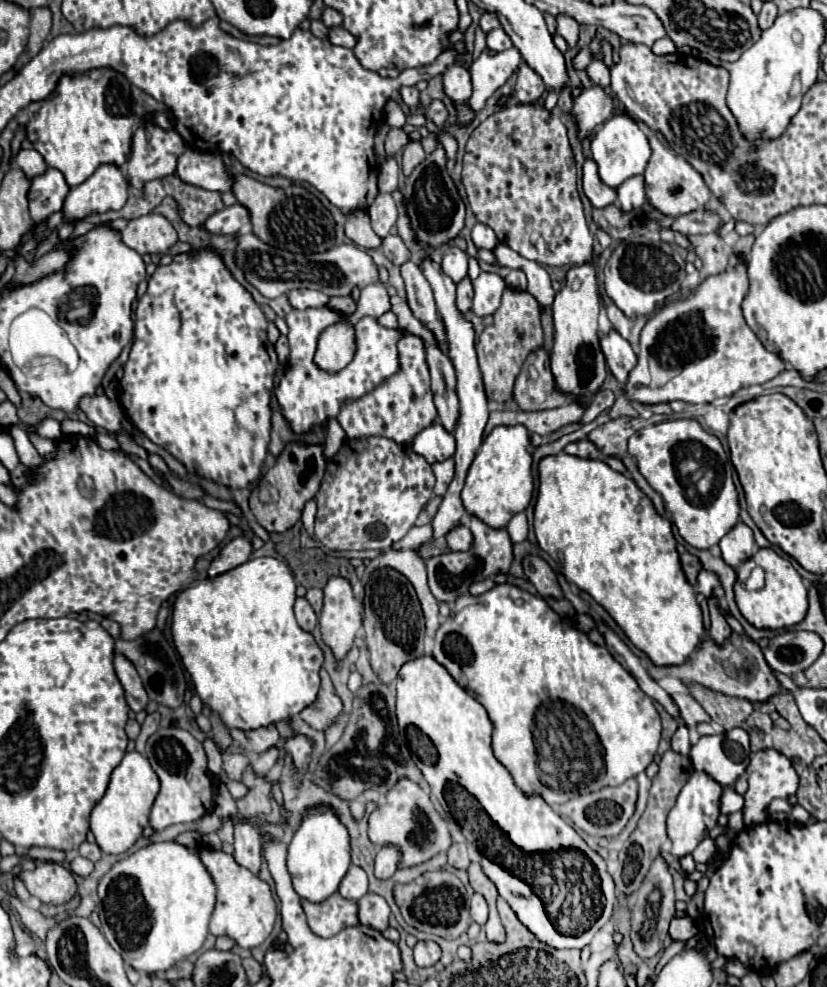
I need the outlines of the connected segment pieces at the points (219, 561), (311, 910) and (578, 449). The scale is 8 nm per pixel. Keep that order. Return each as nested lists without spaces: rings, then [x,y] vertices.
[[[238,536],[234,540],[230,540],[220,554],[212,560],[210,568],[208,568],[208,576],[214,578],[218,574],[224,574],[228,570],[232,570],[234,566],[240,566],[242,562],[246,562],[252,556],[252,544],[246,536]]]
[[[334,892],[326,902],[310,902],[306,898],[300,900],[304,914],[308,918],[310,930],[320,938],[330,938],[348,926],[358,924],[358,904],[342,898]]]
[[[580,440],[580,442],[572,442],[564,448],[566,454],[574,454],[574,456],[580,456],[580,458],[600,458],[600,450],[588,440]]]

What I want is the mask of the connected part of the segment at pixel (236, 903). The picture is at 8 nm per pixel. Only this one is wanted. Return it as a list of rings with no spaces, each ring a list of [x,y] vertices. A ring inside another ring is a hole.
[[[202,848],[198,854],[200,860],[206,864],[206,868],[210,870],[218,888],[218,902],[210,920],[210,934],[214,936],[226,934],[234,938],[236,944],[242,948],[260,946],[270,936],[276,920],[276,904],[270,886],[258,876],[254,876],[250,870],[246,870],[244,866],[238,866],[236,860],[222,850],[216,852],[210,848]]]

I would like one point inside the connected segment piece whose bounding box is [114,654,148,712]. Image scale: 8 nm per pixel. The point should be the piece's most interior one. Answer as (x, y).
(136, 696)

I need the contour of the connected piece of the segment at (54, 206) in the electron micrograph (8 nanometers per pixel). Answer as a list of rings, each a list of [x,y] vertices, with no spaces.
[[[48,168],[48,172],[44,172],[42,176],[36,176],[28,192],[32,220],[38,224],[46,220],[52,212],[62,210],[62,204],[68,192],[70,192],[70,186],[66,184],[60,170]]]

